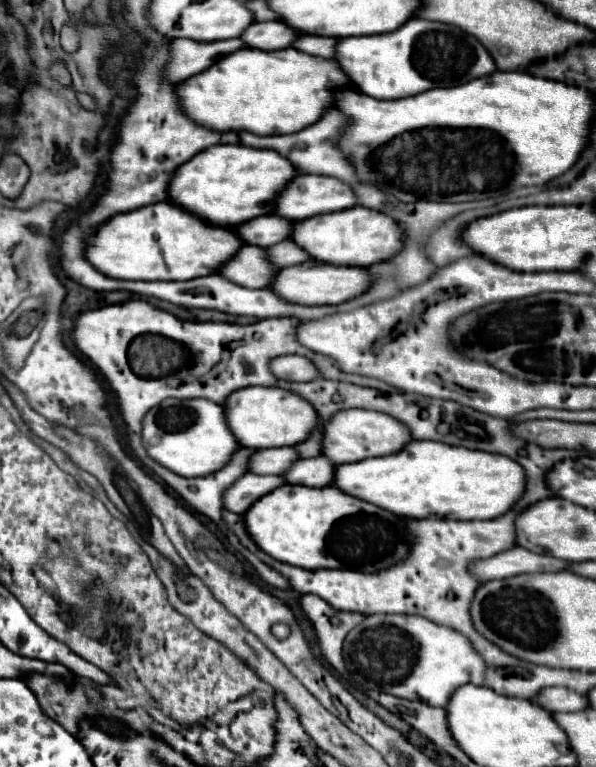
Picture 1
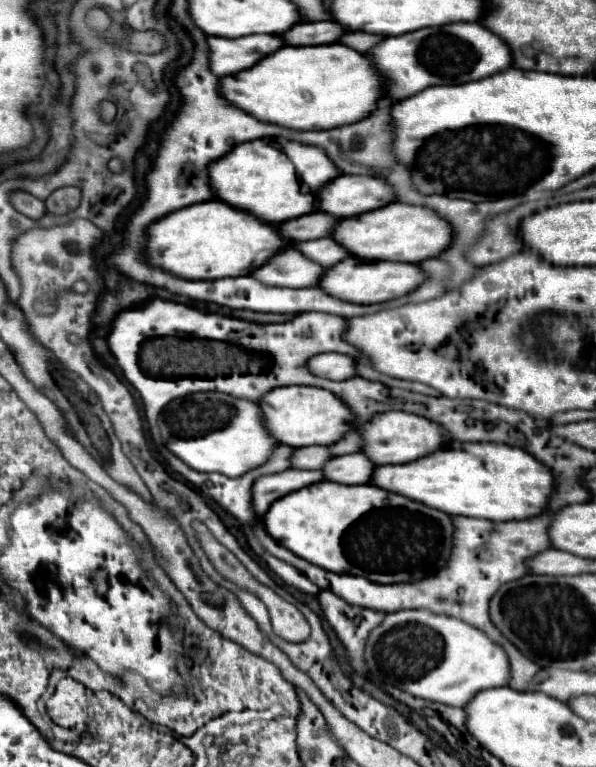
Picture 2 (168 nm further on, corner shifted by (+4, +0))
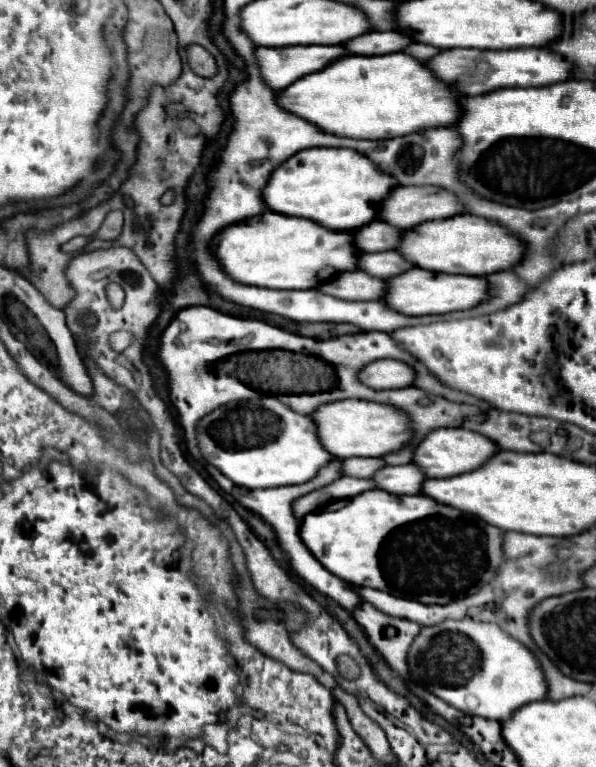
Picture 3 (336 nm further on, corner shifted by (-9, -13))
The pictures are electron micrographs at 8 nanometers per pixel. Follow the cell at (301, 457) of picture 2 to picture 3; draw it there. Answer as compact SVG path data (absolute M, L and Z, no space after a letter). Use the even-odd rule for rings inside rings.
M347 458L341 462L341 470L345 476L353 478L369 478L377 468L383 468L385 462L381 458Z

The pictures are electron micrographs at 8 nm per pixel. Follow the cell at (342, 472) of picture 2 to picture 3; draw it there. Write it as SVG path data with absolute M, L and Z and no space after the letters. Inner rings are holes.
M415 464L385 466L371 476L375 488L389 494L419 494L417 484L421 484L421 480L425 480L425 476L417 472Z

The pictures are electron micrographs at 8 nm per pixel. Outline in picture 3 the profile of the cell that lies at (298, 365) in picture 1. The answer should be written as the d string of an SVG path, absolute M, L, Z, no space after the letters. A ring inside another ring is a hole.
M377 360L367 364L357 380L373 390L391 390L391 388L407 388L415 380L413 370L397 360Z

